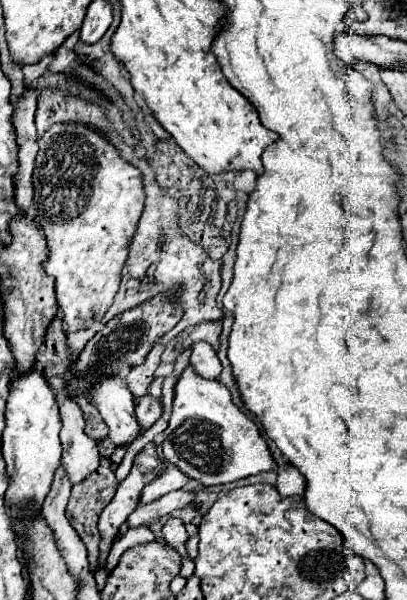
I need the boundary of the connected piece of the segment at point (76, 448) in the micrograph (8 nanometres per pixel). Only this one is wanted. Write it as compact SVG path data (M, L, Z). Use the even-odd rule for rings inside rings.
M57 394L57 404L61 410L61 444L63 444L63 466L71 484L85 480L99 466L99 448L93 438L85 434L83 412L73 396Z

